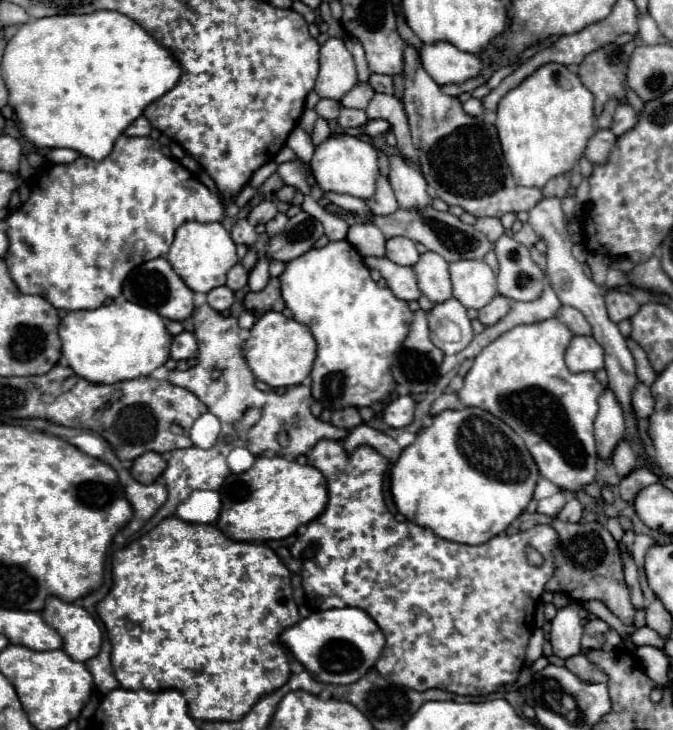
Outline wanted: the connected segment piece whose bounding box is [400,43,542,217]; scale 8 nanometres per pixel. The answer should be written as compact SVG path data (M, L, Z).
M410 43L404 47L404 71L400 77L404 79L402 99L414 147L420 153L428 153L418 155L420 171L442 201L458 205L474 217L502 217L510 211L530 211L542 199L540 189L520 187L514 183L508 165L504 163L494 125L486 125L480 117L466 115L456 97L442 95L438 83L424 71L416 47Z

